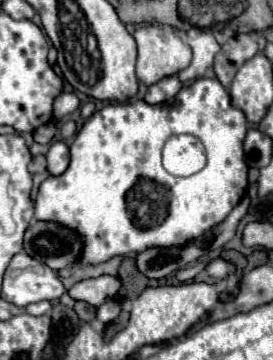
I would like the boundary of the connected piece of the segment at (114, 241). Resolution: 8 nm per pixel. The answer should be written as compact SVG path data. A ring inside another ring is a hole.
M197 79L193 81L189 87L183 87L181 93L177 93L177 97L173 99L173 103L161 103L161 105L147 105L143 99L133 99L133 101L127 101L127 103L111 103L111 105L105 105L101 111L95 111L81 127L81 131L75 135L75 141L71 143L71 161L69 161L69 167L65 173L61 175L49 175L41 187L39 187L39 195L37 195L37 201L35 201L35 219L41 219L41 221L51 221L51 223L61 223L63 227L69 227L73 233L77 233L83 249L81 249L81 255L79 255L79 263L81 265L101 265L117 255L129 255L129 253L141 253L141 251L147 251L149 247L181 247L181 243L189 243L189 239L197 239L197 235L203 235L209 227L215 227L217 223L221 223L229 213L231 209L245 197L247 193L247 185L249 185L249 167L245 163L245 153L243 153L243 139L247 135L247 119L243 115L241 109L233 107L231 103L231 95L229 91L217 81L217 79ZM181 133L191 133L191 135L197 135L203 143L205 143L205 151L207 151L207 165L203 171L191 175L191 177L171 177L169 173L165 173L163 165L161 165L161 147L163 147L163 141L169 137L169 135L181 135ZM139 179L149 179L157 185L161 185L163 189L151 189L149 195L127 195Z

